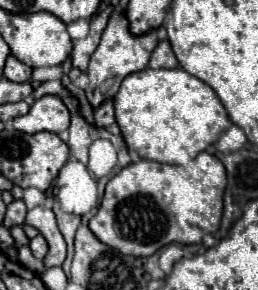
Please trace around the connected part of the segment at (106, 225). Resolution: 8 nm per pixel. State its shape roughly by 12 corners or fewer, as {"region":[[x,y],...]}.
{"region":[[128,164],[88,228],[130,256],[220,228],[226,168]]}

